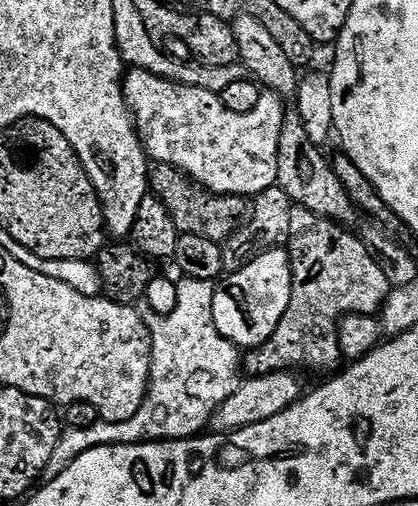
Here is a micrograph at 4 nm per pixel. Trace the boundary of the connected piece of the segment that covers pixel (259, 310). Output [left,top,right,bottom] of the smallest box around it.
[213,248,293,348]

